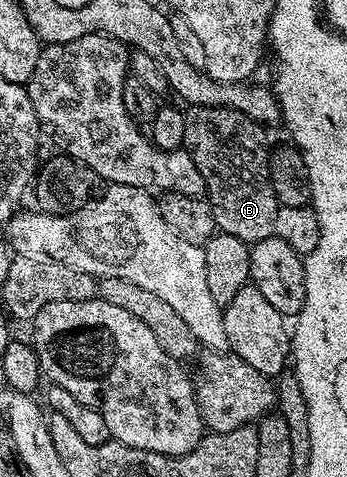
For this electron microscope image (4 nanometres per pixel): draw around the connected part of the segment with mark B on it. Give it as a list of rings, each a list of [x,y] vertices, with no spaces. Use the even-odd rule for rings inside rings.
[[[191,107],[184,111],[184,141],[182,147],[196,161],[200,177],[204,177],[206,194],[204,196],[212,209],[215,228],[221,234],[240,237],[240,241],[256,244],[274,234],[276,213],[279,201],[270,184],[270,153],[266,147],[266,135],[263,124],[254,123],[247,115],[227,107]]]

